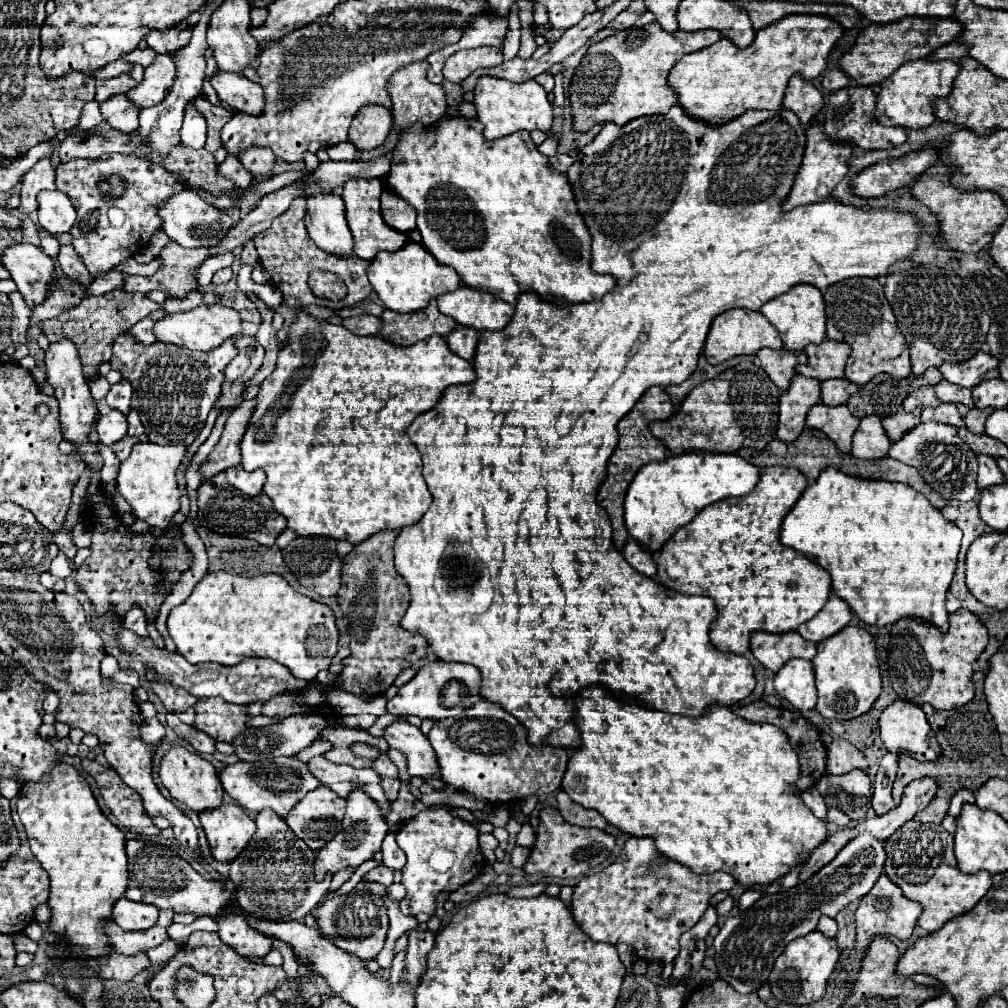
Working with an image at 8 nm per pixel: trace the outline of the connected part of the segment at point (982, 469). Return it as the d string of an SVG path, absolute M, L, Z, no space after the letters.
M978 455L978 487L980 491L986 489L986 485L1002 483L1002 471L996 465L996 459L990 455Z

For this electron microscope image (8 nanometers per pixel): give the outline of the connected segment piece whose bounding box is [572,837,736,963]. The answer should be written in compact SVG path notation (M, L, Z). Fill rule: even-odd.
M630 837L620 857L612 865L608 865L600 873L584 877L574 887L572 915L574 915L574 921L580 925L580 929L594 941L606 941L612 945L626 943L644 961L648 959L648 961L672 963L680 951L678 947L680 935L688 931L692 925L696 925L696 921L702 917L702 913L710 905L710 897L718 891L730 891L734 885L736 885L734 877L724 871L716 871L710 875L692 873L692 869L688 869L686 865L680 865L676 861L670 861L668 857L662 857L656 851L654 839Z

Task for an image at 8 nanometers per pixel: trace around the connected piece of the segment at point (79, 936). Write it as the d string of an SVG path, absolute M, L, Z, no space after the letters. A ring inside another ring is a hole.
M58 763L40 783L22 785L18 795L18 815L24 823L34 857L42 863L50 877L50 931L66 937L74 945L74 957L100 957L110 953L108 939L102 933L102 921L110 919L114 901L120 899L128 887L128 857L124 833L100 811L90 785L68 763Z

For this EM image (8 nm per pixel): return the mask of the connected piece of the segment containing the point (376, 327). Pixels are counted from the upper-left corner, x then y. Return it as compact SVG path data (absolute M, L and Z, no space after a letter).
M360 315L360 317L348 317L342 321L346 329L350 329L356 335L376 335L382 329L380 317L374 315Z

